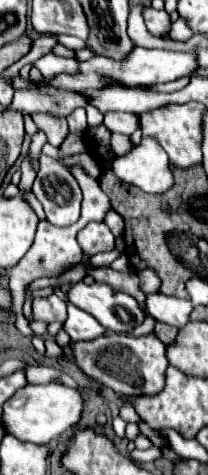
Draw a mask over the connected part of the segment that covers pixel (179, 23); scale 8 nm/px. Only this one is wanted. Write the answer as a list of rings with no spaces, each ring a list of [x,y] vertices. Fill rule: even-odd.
[[[179,17],[179,19],[172,25],[169,38],[177,42],[188,41],[192,37],[192,31],[188,27],[186,21]]]

